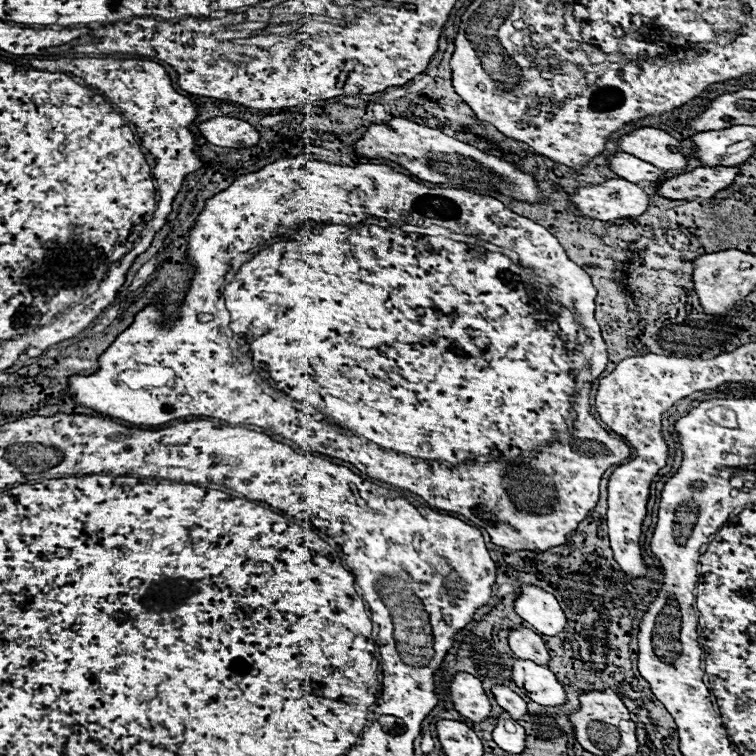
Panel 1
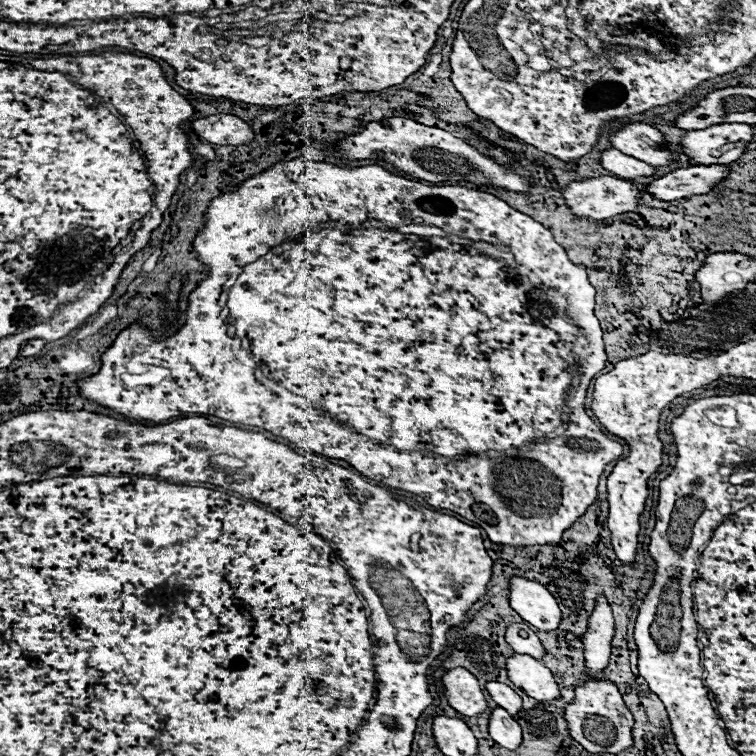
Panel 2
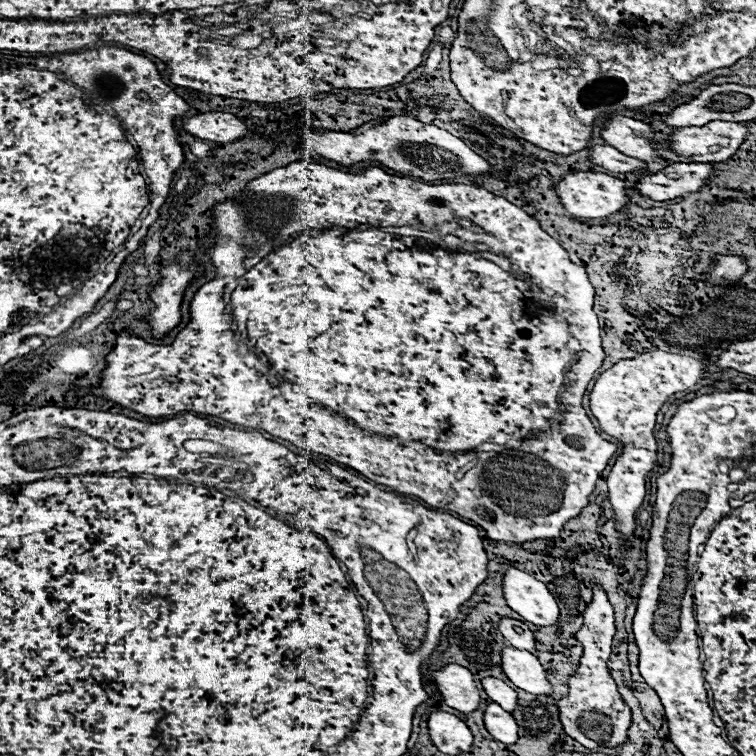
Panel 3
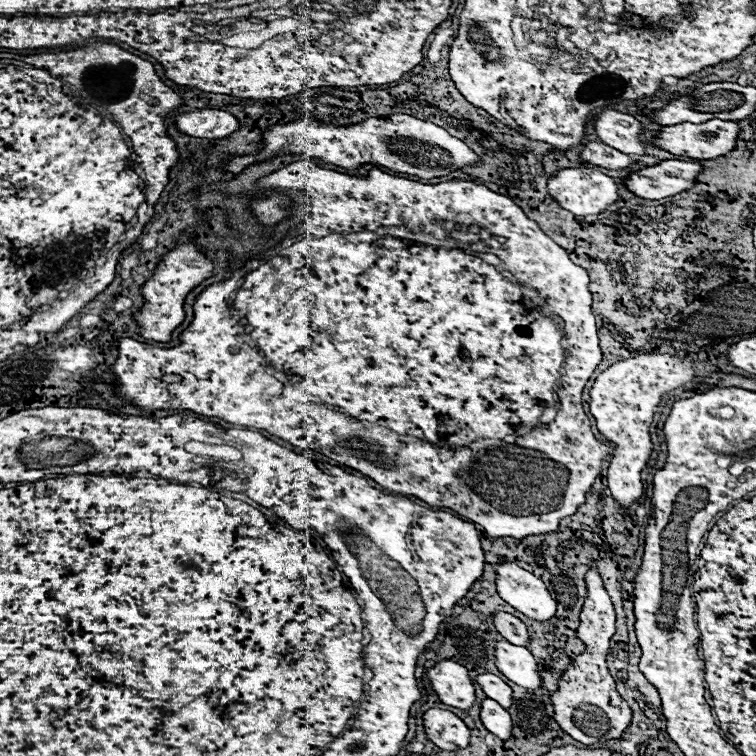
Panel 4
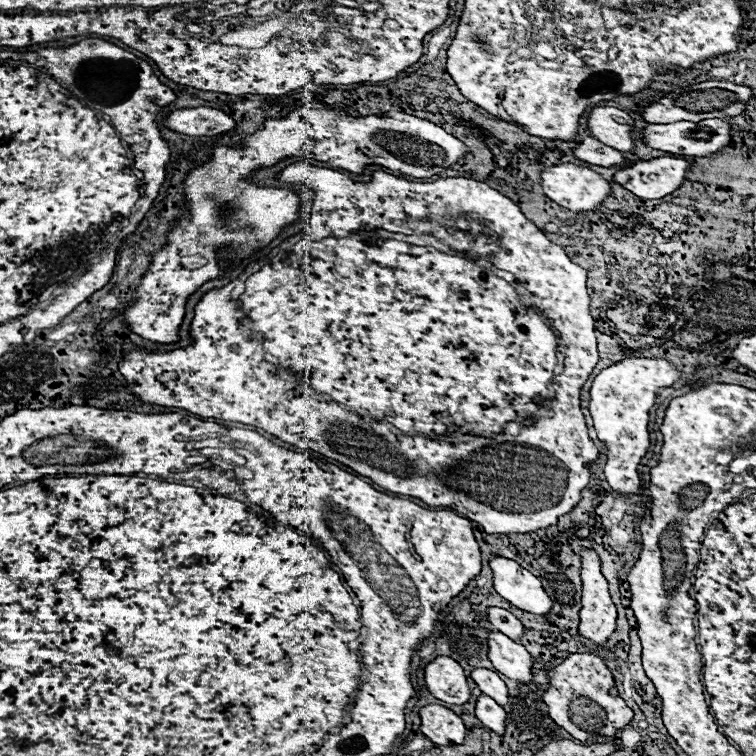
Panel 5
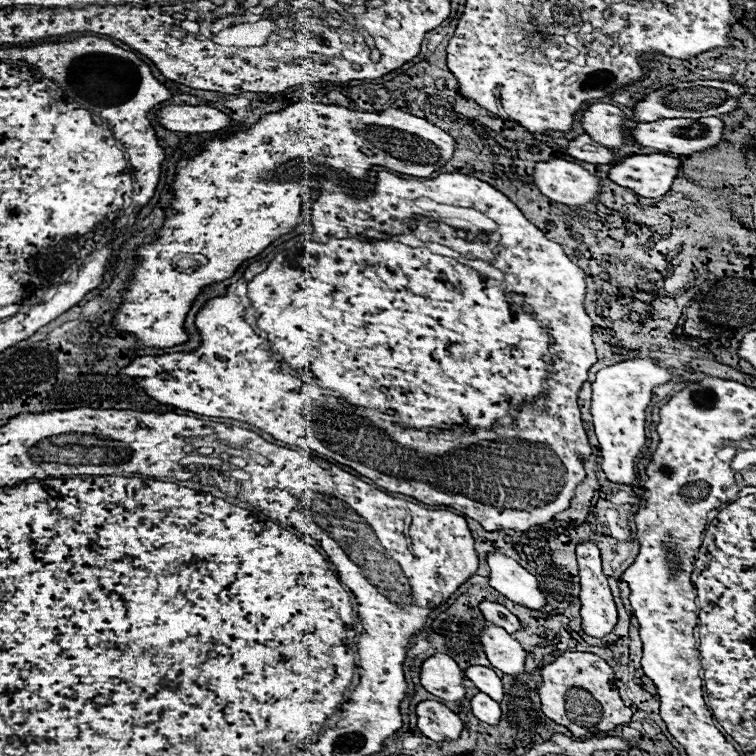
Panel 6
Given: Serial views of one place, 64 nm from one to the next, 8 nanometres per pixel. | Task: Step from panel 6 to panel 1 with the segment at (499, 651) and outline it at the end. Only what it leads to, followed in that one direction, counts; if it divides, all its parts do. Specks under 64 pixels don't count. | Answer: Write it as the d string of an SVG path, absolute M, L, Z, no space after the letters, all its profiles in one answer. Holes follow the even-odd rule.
M516 660L512 664L512 680L528 692L528 698L540 706L558 706L566 702L566 692L556 676L532 660Z

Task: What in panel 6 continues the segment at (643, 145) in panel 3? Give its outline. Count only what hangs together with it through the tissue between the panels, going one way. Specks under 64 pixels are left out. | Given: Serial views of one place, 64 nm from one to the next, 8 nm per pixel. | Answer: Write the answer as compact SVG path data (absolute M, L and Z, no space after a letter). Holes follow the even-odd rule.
M596 102L588 110L582 112L580 122L582 122L584 132L592 140L596 140L608 148L618 148L624 144L622 120L624 120L624 114L620 108L616 108L612 104Z

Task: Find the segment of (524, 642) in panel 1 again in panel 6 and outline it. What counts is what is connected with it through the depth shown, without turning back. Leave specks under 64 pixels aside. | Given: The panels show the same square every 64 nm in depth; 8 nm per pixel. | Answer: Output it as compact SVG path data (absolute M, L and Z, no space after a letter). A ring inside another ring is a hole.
M484 600L484 602L478 604L478 608L480 608L480 612L484 614L484 618L486 618L488 622L494 622L494 624L502 626L508 634L514 634L514 632L520 630L518 618L516 618L506 606L502 606L502 604L498 604L498 602L488 602L488 600Z

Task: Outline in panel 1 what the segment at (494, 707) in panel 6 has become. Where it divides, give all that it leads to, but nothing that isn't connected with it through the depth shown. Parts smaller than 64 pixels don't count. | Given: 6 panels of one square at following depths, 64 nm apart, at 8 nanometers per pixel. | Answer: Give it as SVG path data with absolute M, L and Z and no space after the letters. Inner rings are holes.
M502 712L496 718L496 726L492 730L492 738L502 750L506 750L510 754L520 754L524 750L526 732L516 720L512 720L508 716L508 712Z

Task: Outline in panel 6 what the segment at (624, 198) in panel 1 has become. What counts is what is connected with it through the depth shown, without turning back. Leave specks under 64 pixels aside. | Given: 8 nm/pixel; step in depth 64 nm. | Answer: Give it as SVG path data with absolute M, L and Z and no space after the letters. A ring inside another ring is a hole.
M562 158L536 162L534 184L550 200L568 206L582 206L592 202L600 190L596 176L592 176L582 166Z

